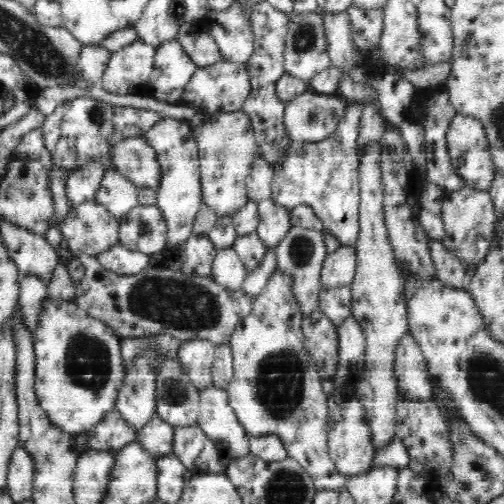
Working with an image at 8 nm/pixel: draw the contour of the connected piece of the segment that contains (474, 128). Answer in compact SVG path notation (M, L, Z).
M457 113L452 118L448 133L446 134L446 143L448 143L448 153L452 160L453 171L460 176L465 187L476 191L489 192L497 174L493 167L492 155L488 147L488 138L485 136L484 127L472 116L465 116Z

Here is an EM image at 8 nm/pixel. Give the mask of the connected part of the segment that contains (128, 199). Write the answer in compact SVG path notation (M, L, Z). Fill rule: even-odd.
M108 168L94 201L104 207L114 219L121 220L139 205L138 188L115 169Z

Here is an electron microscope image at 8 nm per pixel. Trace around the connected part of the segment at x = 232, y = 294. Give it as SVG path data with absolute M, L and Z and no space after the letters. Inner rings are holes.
M74 256L85 268L84 278L76 283L74 302L89 317L113 328L120 338L168 334L183 343L208 340L215 347L227 346L240 320L252 310L253 299L241 288L228 290L211 276L184 274L168 265L120 275L104 268L94 256Z

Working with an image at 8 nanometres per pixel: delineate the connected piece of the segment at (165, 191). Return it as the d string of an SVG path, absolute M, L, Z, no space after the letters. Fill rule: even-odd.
M162 118L150 128L144 138L156 152L163 173L163 180L157 188L157 205L167 224L166 248L175 250L193 234L194 220L203 204L198 146L193 138L189 122L182 119Z

